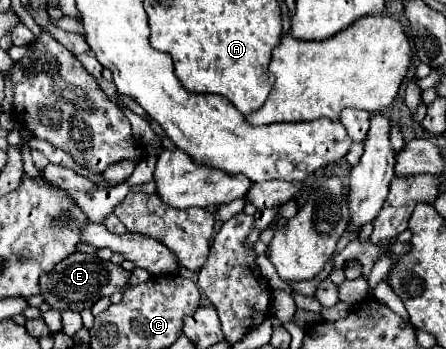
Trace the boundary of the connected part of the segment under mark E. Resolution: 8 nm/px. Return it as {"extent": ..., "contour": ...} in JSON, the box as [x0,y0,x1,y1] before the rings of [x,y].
{"extent":[39,252,131,312],"contour":[[[73,252],[71,256],[61,260],[61,264],[57,264],[53,268],[53,272],[43,274],[39,278],[39,288],[41,288],[39,294],[49,304],[51,310],[65,312],[69,308],[69,310],[83,312],[83,310],[91,308],[99,298],[111,296],[113,292],[123,292],[127,288],[129,274],[131,272],[123,270],[121,266],[111,264],[109,260],[99,260],[99,258],[93,260],[93,254]]]}

